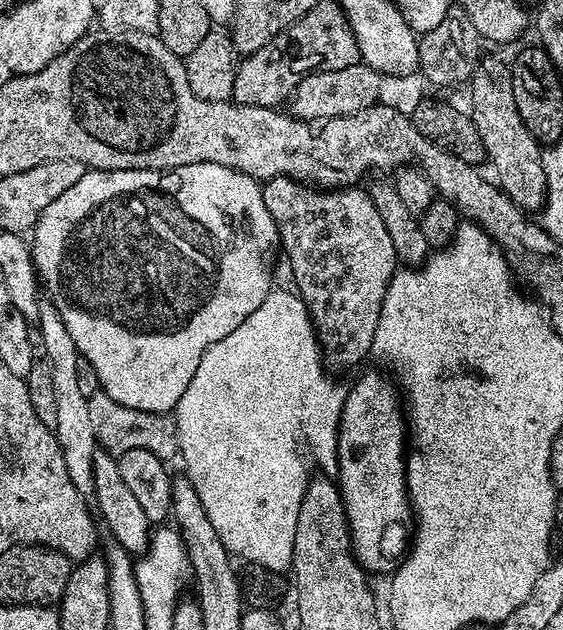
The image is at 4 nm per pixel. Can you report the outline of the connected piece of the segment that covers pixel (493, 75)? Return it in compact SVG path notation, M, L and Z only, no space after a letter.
M482 56L477 63L477 69L473 72L469 89L469 101L473 104L471 116L473 125L479 131L483 139L483 147L488 164L493 164L492 176L496 184L501 186L503 192L514 201L520 209L526 211L540 210L545 204L547 196L547 175L545 174L545 158L543 146L540 141L527 131L527 123L519 116L519 107L515 107L515 87L511 87L511 68L505 65L497 57Z

